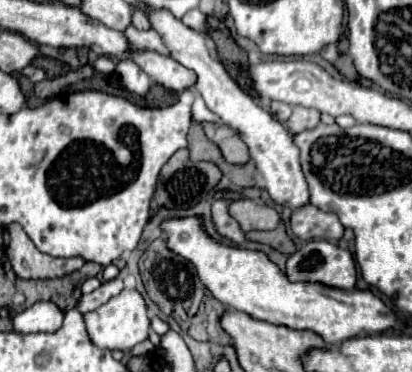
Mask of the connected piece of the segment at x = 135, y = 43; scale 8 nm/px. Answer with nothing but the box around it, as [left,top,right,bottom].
[124,25,169,55]

